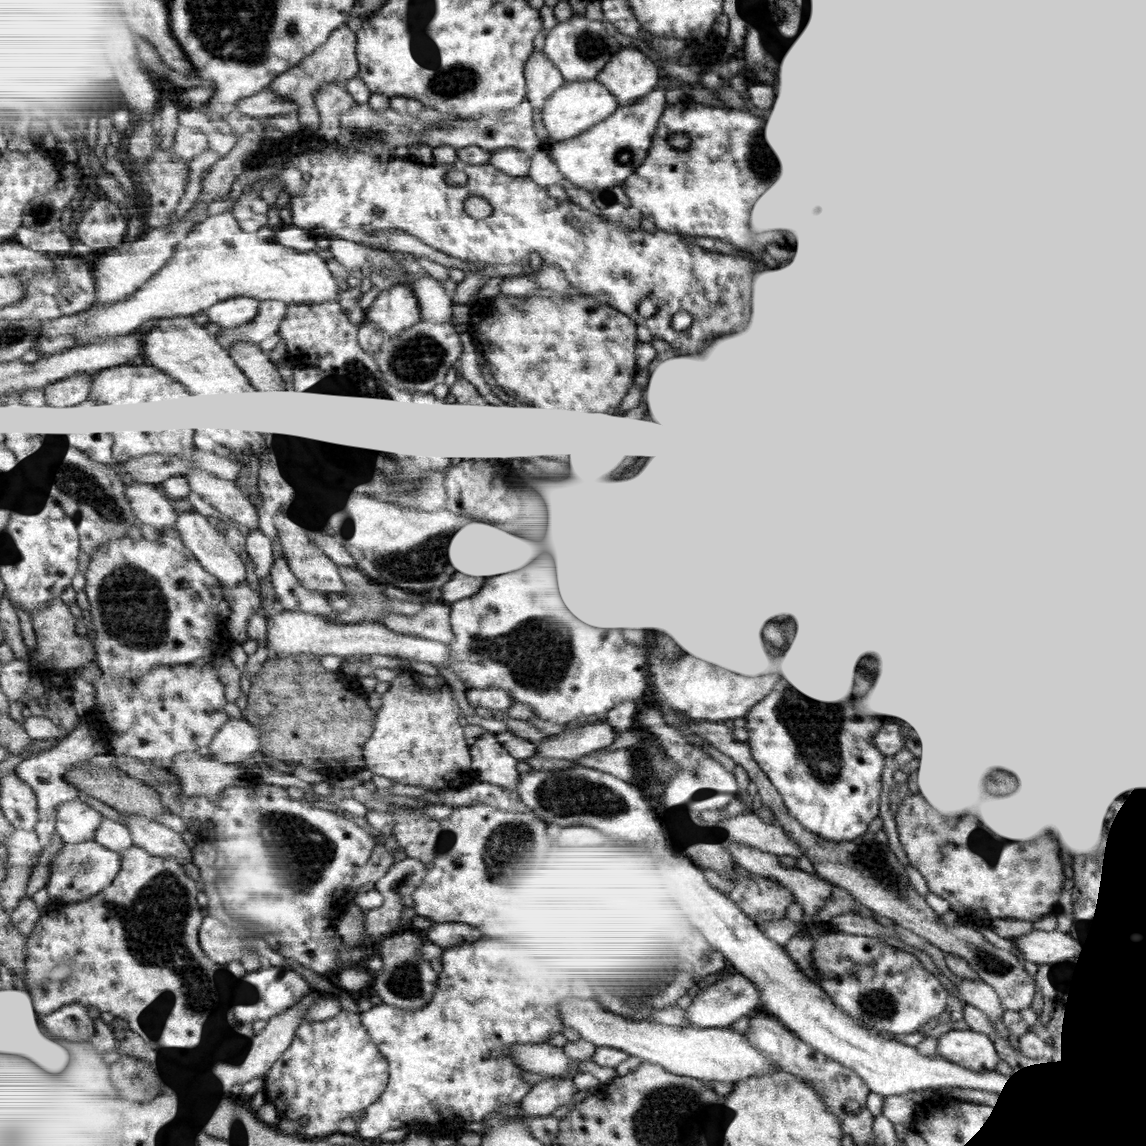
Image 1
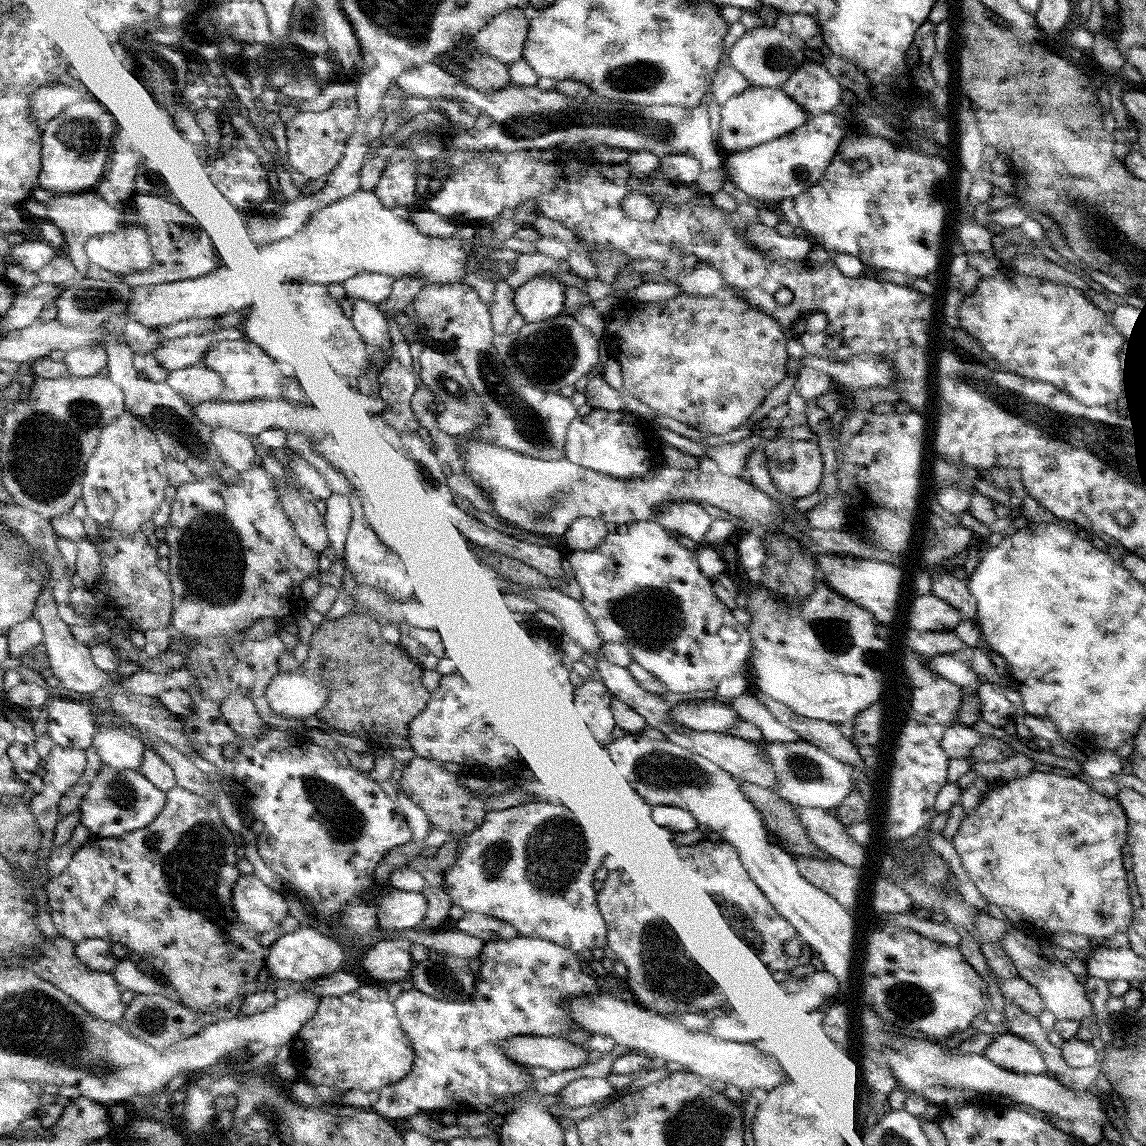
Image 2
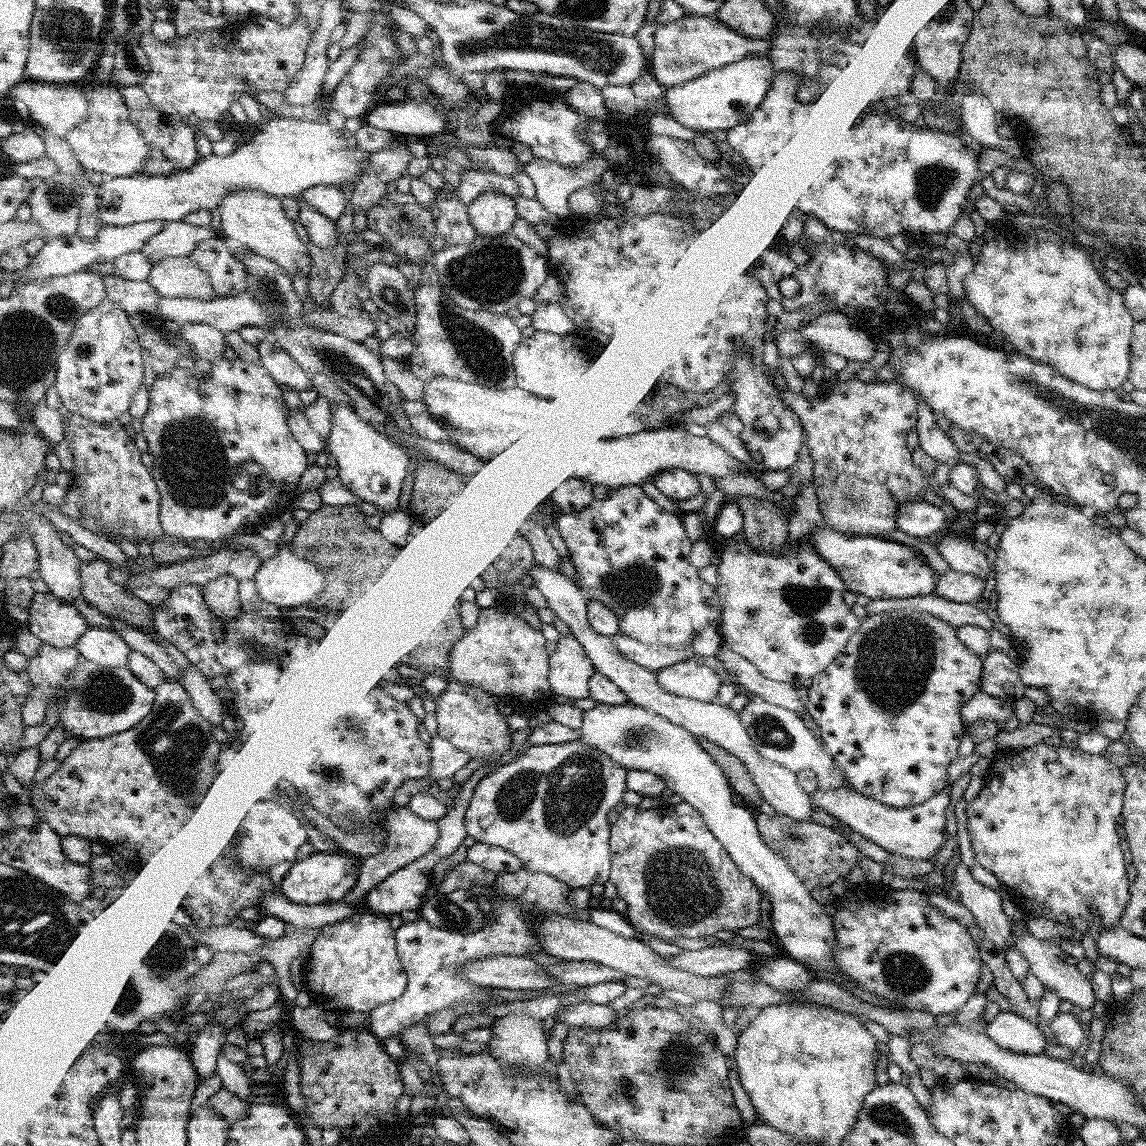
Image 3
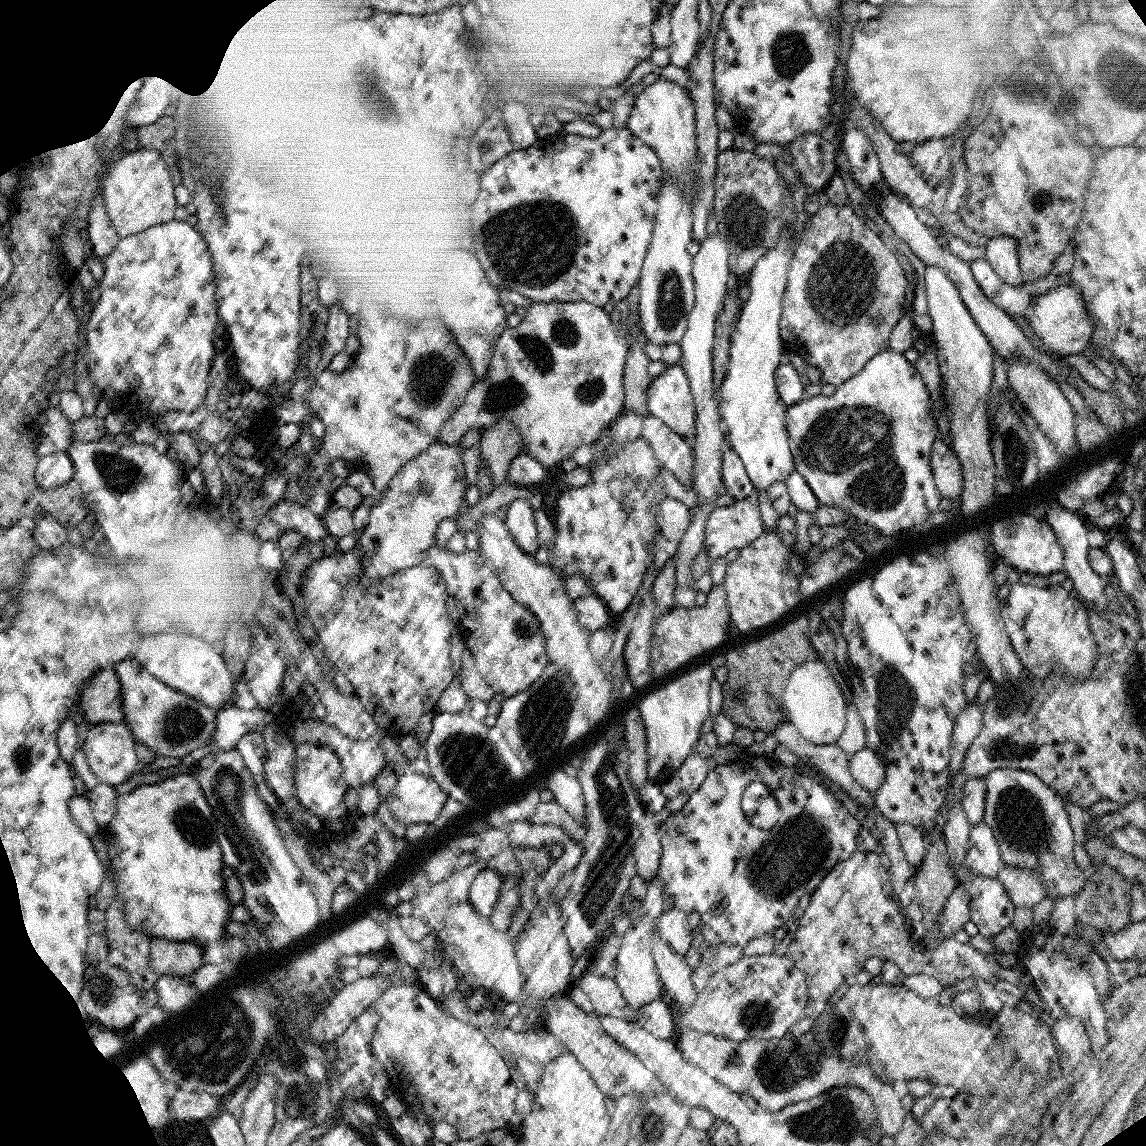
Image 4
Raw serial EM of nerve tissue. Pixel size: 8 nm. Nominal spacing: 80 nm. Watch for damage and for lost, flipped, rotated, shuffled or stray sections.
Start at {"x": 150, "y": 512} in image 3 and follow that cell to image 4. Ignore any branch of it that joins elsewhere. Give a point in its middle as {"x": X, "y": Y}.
{"x": 855, "y": 911}

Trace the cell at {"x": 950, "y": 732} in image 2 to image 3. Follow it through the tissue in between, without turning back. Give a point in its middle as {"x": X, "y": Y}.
{"x": 980, "y": 707}

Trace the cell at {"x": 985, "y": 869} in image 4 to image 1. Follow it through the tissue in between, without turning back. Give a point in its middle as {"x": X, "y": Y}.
{"x": 78, "y": 823}

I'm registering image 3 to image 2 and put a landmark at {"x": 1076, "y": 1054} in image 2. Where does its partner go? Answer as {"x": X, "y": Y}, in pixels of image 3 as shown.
{"x": 1065, "y": 1034}

